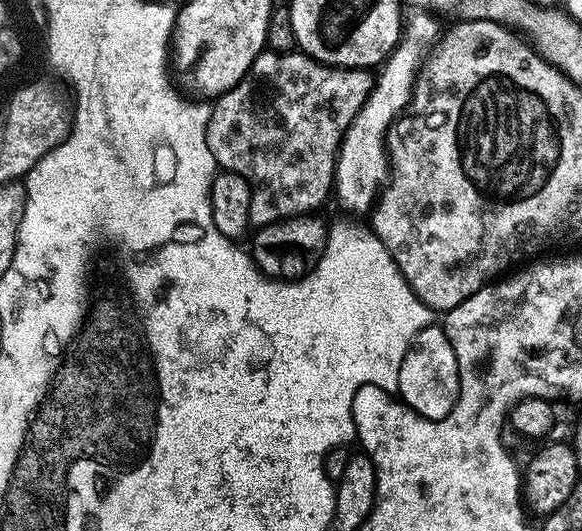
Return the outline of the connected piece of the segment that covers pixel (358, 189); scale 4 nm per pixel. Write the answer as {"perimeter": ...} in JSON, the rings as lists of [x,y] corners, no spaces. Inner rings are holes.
{"perimeter":[[[432,16],[422,17],[425,18],[415,22],[410,33],[408,30],[407,37],[413,41],[408,41],[408,39],[398,41],[392,53],[385,58],[379,69],[381,74],[379,72],[376,74],[375,84],[373,90],[369,92],[369,98],[365,100],[363,107],[347,127],[345,138],[341,140],[341,147],[337,151],[335,197],[338,197],[353,212],[350,214],[368,214],[379,188],[386,182],[387,172],[390,170],[387,158],[388,128],[395,116],[408,105],[409,98],[412,96],[413,83],[423,60],[421,45],[428,46],[439,33],[439,28],[437,29],[436,23],[432,21],[434,20]]]}

